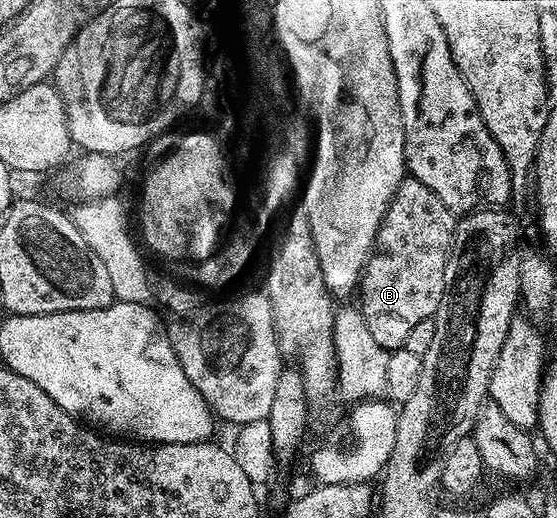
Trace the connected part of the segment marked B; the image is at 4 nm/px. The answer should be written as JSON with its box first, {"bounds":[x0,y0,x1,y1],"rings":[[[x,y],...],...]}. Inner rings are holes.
{"bounds":[359,177,456,352],"rings":[[[412,177],[403,180],[383,217],[376,250],[365,263],[359,284],[362,316],[375,341],[388,352],[404,348],[412,327],[436,316],[445,292],[445,270],[456,229],[453,211],[423,181]]]}

